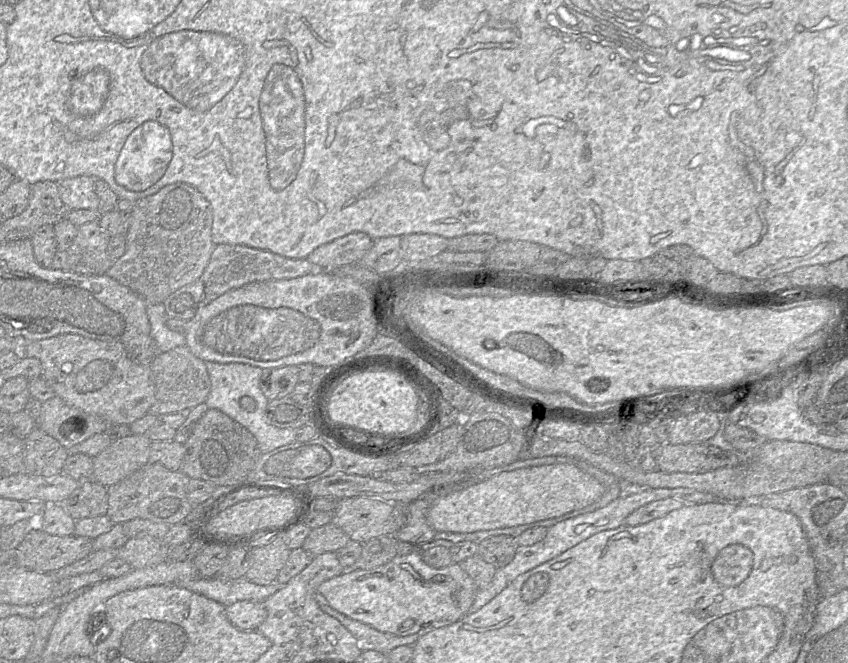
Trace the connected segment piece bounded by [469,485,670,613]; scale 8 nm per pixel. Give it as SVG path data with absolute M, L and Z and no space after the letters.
M625 485L624 492L622 492L618 498L614 499L605 507L552 525L547 528L547 534L541 541L530 546L519 545L513 560L507 565L497 568L491 583L486 588L478 590L469 613L479 610L490 602L519 575L559 556L566 550L574 547L594 534L624 525L625 519L636 509L651 502L665 500L668 496L670 496L670 489L668 488L650 488L647 486Z

